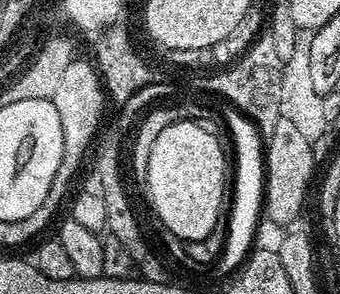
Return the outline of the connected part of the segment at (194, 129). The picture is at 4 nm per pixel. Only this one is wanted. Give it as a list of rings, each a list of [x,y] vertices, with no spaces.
[[[188,120],[169,125],[161,136],[153,143],[153,150],[149,155],[148,172],[145,181],[147,194],[151,197],[151,206],[159,217],[159,222],[172,234],[183,242],[196,242],[209,232],[213,232],[213,224],[217,220],[217,212],[224,209],[223,185],[229,182],[229,158],[223,155],[223,146],[206,130],[206,125],[198,121]]]

